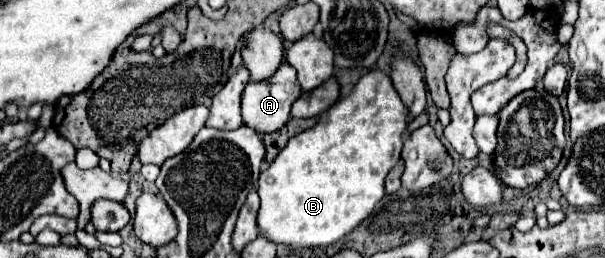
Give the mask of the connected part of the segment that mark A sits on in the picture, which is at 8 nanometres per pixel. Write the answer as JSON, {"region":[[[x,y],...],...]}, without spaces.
{"region":[[[284,62],[278,72],[258,84],[248,84],[244,94],[242,94],[242,120],[244,126],[256,130],[258,134],[272,134],[276,130],[280,130],[280,126],[284,126],[290,118],[290,106],[294,104],[294,100],[298,100],[302,94],[302,88],[296,80],[296,70],[292,70],[292,66],[288,62]]]}

